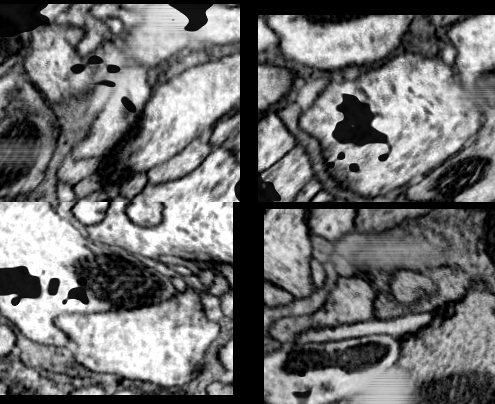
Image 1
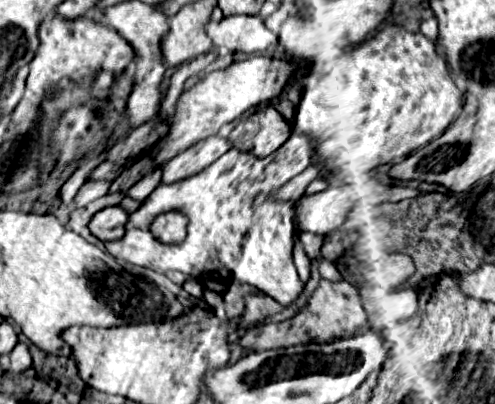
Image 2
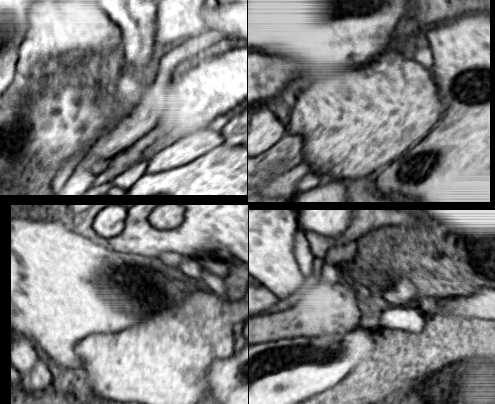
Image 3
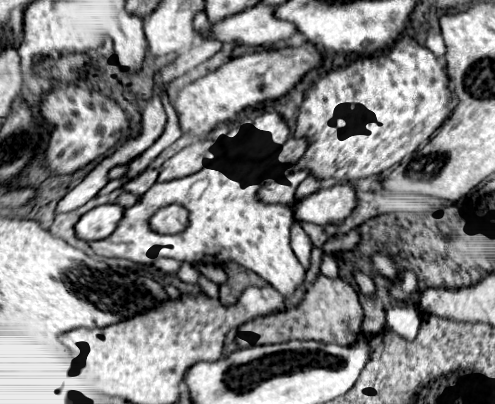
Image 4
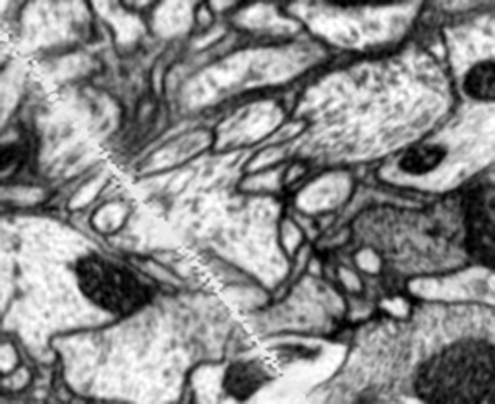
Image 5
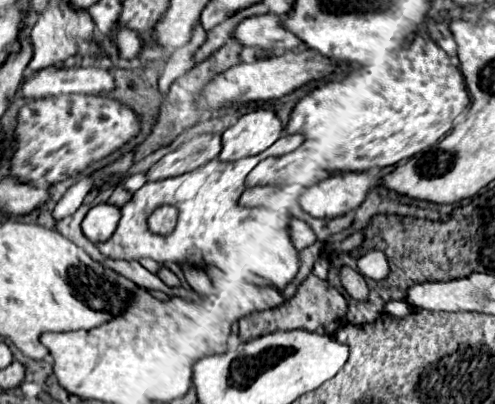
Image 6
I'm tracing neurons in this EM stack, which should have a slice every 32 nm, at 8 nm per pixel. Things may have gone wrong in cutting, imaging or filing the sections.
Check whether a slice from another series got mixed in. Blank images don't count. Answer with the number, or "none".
none

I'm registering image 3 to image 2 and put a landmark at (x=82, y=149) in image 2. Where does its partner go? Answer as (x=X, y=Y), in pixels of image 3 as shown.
(x=67, y=139)

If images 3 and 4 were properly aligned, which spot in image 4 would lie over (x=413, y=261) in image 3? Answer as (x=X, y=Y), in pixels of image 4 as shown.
(x=423, y=243)

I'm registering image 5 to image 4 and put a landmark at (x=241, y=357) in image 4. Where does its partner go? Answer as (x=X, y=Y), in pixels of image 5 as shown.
(x=244, y=358)

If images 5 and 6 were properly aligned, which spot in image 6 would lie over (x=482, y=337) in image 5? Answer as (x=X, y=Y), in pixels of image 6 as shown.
(x=481, y=344)

